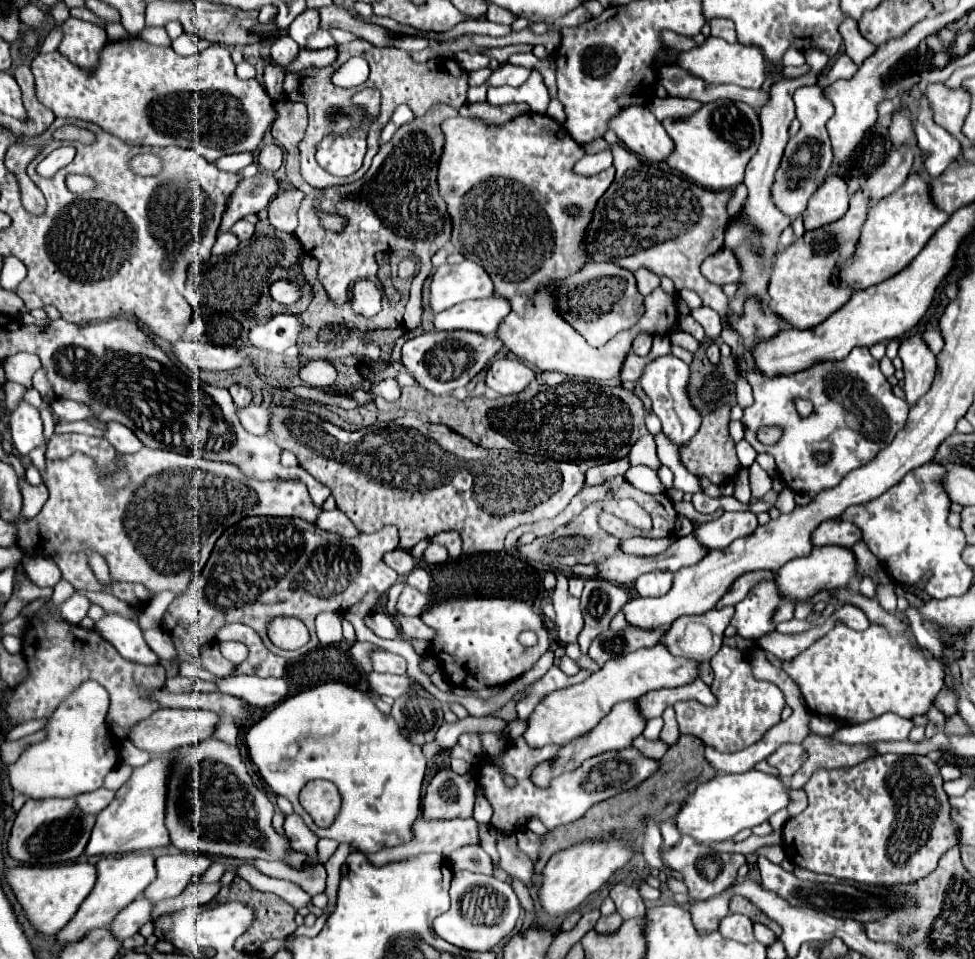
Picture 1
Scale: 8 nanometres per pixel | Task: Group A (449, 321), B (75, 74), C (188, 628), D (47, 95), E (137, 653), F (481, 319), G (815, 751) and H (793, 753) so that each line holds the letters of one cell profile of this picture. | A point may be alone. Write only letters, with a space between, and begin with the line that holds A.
A F
B D
C
E
G
H

